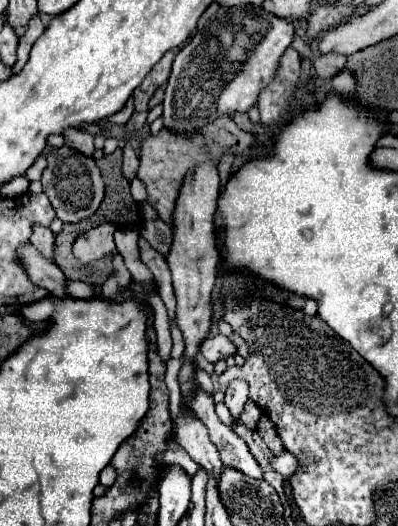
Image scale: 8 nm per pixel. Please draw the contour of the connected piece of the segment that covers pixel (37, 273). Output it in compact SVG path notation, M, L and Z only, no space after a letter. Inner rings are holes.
M23 245L19 249L19 257L27 265L29 279L33 279L35 285L47 289L59 299L67 297L67 277L53 261L45 261L45 257L41 257L33 245Z

